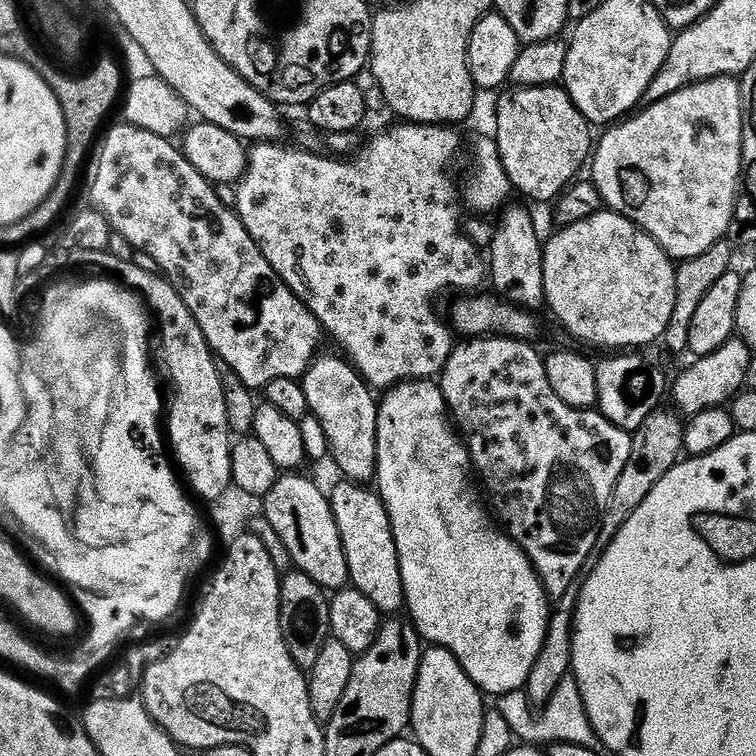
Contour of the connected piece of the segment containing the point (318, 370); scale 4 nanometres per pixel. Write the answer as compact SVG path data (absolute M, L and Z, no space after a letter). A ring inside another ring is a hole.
M317 355L312 367L304 373L302 383L306 390L309 413L322 422L326 430L331 463L340 467L345 481L367 485L376 479L376 423L378 400L364 377L352 367L343 355Z

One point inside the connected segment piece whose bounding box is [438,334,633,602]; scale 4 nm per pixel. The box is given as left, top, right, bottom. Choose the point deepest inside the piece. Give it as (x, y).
(551, 470)

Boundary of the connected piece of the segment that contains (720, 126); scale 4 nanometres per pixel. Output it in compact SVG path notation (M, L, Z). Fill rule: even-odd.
M722 76L692 84L629 115L619 126L609 127L595 145L590 179L611 211L619 212L653 236L673 261L698 258L698 254L706 254L710 246L727 237L728 227L737 215L736 191L742 188L745 119L739 79Z

